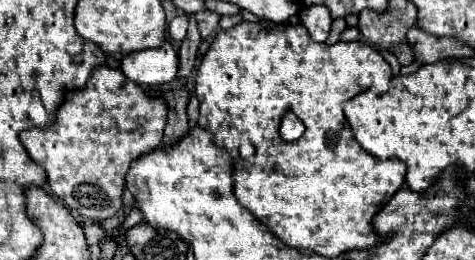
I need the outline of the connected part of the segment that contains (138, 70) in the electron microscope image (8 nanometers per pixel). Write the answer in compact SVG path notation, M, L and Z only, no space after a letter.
M165 40L159 48L139 50L137 54L127 54L121 60L121 72L137 84L165 84L177 74L177 52Z

